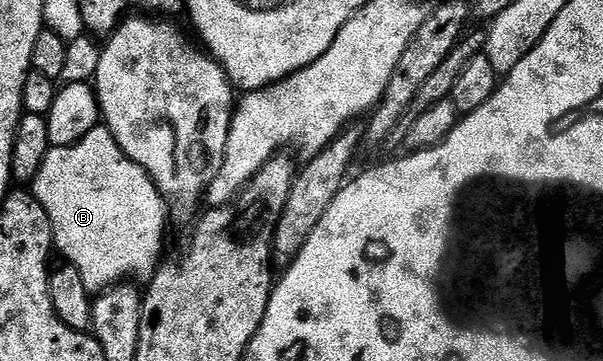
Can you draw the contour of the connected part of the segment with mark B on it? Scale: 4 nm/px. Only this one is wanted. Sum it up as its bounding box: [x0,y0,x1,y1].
[30,122,169,294]

